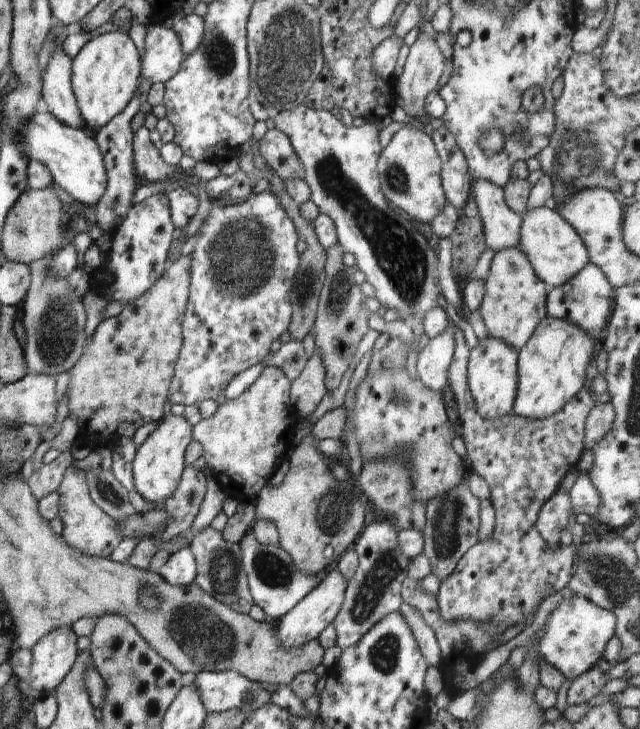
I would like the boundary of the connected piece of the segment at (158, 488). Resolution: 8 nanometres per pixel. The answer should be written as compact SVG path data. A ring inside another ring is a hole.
M169 415L159 420L155 430L137 448L132 461L135 490L148 502L157 502L160 506L176 490L185 469L185 450L190 444L191 425L184 415Z

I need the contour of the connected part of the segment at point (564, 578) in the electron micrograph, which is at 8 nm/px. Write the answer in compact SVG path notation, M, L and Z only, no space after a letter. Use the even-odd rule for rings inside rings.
M450 321L448 329L455 338L455 351L452 364L449 366L447 380L455 396L459 419L462 424L462 440L464 440L470 466L473 472L481 476L490 489L489 499L495 510L495 526L491 537L485 542L471 546L456 563L454 572L440 583L437 593L437 610L439 617L450 623L473 621L483 625L488 635L502 634L509 626L526 624L523 630L531 625L533 616L539 605L550 594L560 592L570 582L576 569L578 556L578 540L568 546L560 545L554 551L540 536L535 527L538 513L544 503L560 489L560 480L568 472L576 469L578 459L586 449L584 446L585 420L595 405L597 397L587 385L580 389L564 406L562 410L543 419L529 419L508 413L492 419L482 418L477 413L473 396L467 381L467 362L469 361L468 346L463 332Z

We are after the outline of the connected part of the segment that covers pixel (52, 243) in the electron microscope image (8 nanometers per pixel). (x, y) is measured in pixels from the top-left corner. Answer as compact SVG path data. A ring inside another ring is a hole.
M26 188L7 214L1 234L1 252L4 252L8 261L27 265L56 254L60 249L68 246L71 240L71 237L64 233L62 220L62 203L54 189L34 191Z

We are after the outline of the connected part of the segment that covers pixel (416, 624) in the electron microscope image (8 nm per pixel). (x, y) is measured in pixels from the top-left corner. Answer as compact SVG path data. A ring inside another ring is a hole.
M402 603L398 612L406 619L408 626L412 629L418 648L428 666L440 666L443 654L440 652L439 642L435 632L429 624L421 617L421 614L409 604Z

